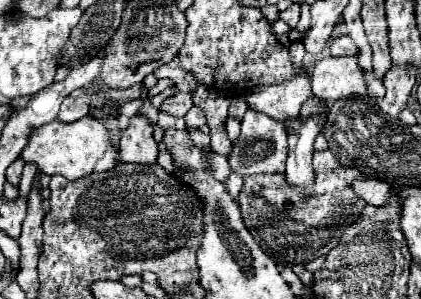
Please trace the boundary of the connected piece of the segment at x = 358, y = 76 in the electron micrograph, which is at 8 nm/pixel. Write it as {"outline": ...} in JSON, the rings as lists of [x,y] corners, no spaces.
{"outline":[[[323,56],[313,72],[313,94],[321,100],[339,100],[353,94],[367,94],[365,92],[365,78],[363,70],[357,64],[357,56]]]}

